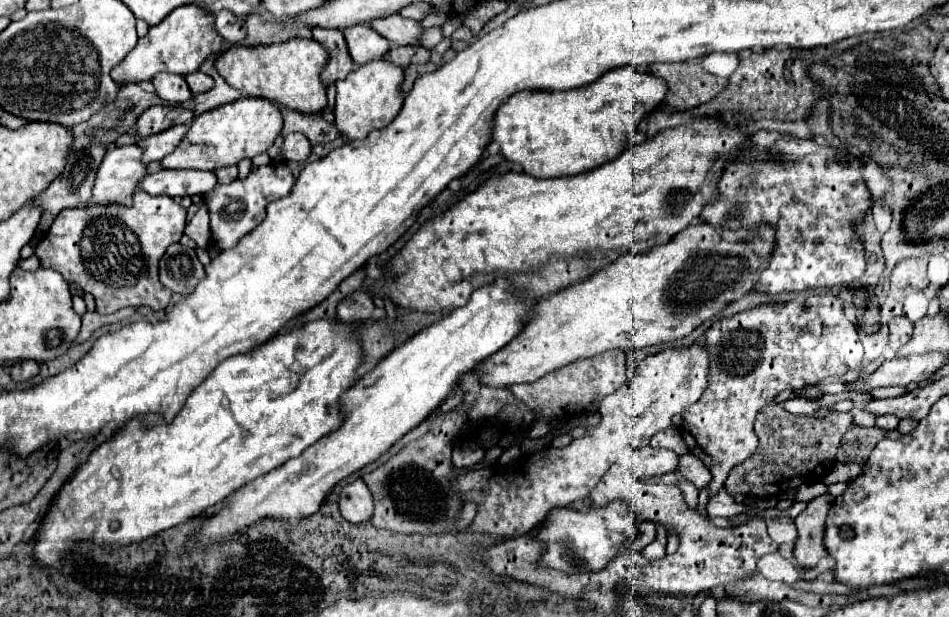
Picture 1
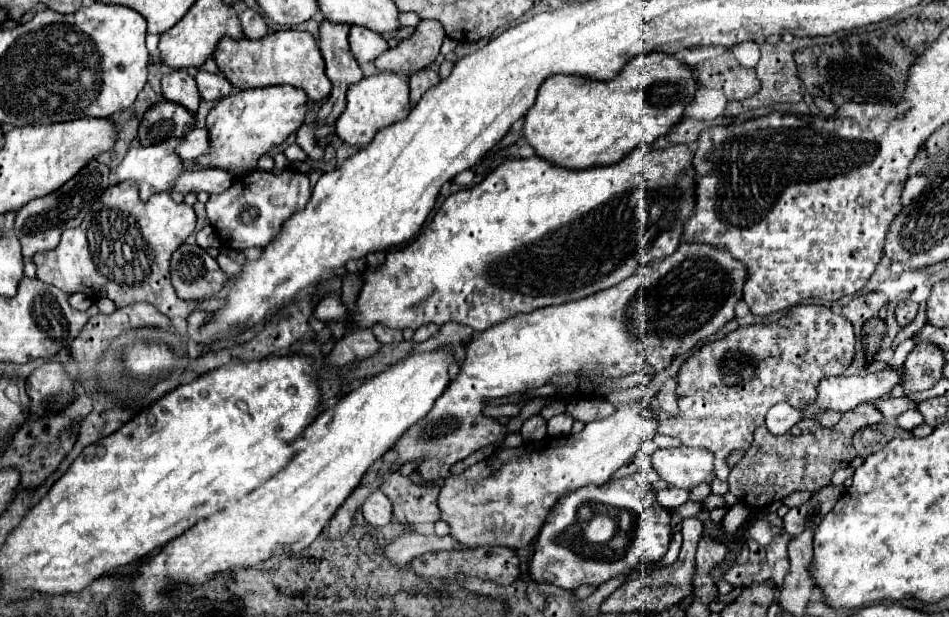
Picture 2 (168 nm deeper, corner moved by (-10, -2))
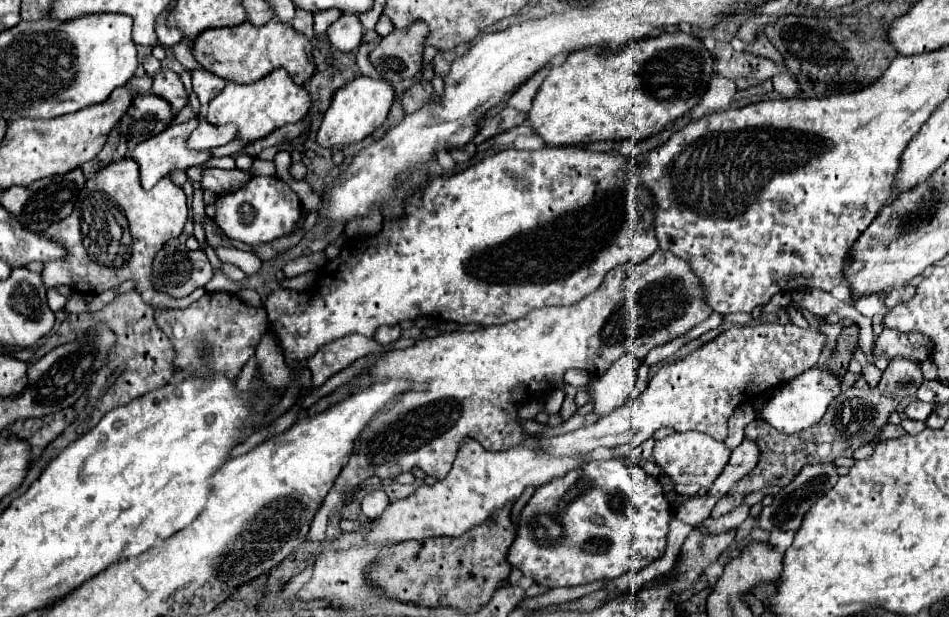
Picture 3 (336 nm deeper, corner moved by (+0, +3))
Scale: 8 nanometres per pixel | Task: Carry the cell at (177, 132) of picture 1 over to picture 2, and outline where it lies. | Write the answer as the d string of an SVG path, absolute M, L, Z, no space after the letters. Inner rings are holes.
M193 128L177 146L175 154L181 156L181 160L193 160L197 154L207 152L207 130L205 128Z

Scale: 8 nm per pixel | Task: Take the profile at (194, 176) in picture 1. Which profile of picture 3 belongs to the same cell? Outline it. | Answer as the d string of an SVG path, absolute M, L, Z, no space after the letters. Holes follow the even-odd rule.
M207 169L207 171L203 171L201 187L203 189L209 187L213 193L223 195L223 193L241 189L251 177L253 177L251 173L239 171L239 169L231 169L231 171L225 171L225 169Z

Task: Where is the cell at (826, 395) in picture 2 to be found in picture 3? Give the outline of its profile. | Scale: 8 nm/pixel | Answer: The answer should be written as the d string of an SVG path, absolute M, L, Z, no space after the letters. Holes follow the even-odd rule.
M819 367L807 369L805 373L801 373L793 381L785 383L771 399L767 399L765 405L759 411L759 417L765 423L773 425L781 433L787 433L787 435L799 433L803 429L809 429L811 425L815 425L825 415L825 409L829 407L829 401L833 397L837 397L837 393L841 391L839 385L841 385L841 379L835 377L833 373L829 373L825 369L819 369Z

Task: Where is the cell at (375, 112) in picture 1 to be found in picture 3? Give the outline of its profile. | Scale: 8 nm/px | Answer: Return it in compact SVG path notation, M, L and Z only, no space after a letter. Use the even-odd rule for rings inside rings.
M357 77L345 87L341 87L329 105L329 109L323 115L323 123L317 131L317 143L321 147L341 147L341 145L351 145L359 143L365 137L369 137L375 129L383 125L387 119L387 113L393 105L395 93L391 85L383 79L371 79L371 77Z

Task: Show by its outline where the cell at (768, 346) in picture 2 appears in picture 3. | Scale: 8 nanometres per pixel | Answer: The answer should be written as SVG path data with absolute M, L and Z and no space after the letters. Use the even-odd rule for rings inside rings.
M793 323L731 327L681 361L661 367L637 399L627 401L593 425L547 437L547 441L541 443L541 449L553 457L579 457L597 447L641 445L661 427L701 431L723 441L727 437L727 419L743 401L755 399L759 393L779 387L801 375L805 369L815 367L823 343L825 335L817 329L801 329Z

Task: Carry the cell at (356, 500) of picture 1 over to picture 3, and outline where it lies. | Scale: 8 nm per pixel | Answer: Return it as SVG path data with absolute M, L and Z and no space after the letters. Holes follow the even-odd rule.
M375 489L375 491L365 493L363 501L361 501L361 509L369 519L379 517L387 505L389 505L389 497L383 489Z

